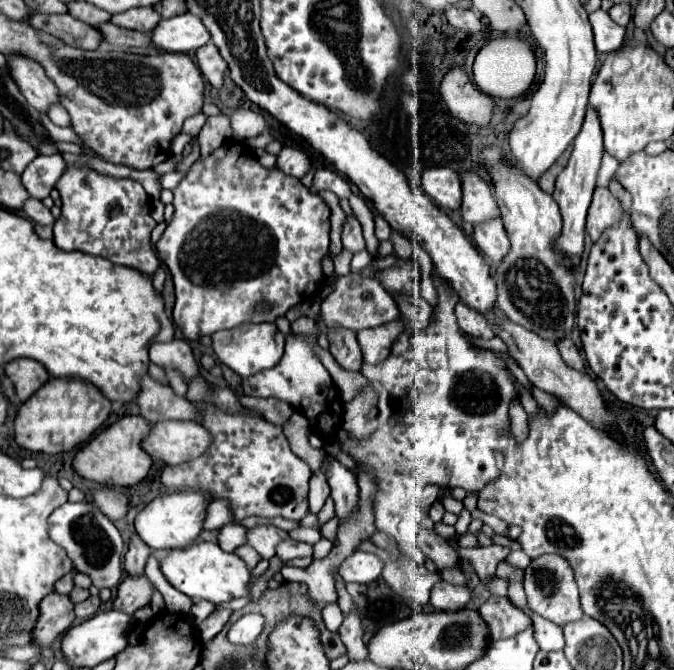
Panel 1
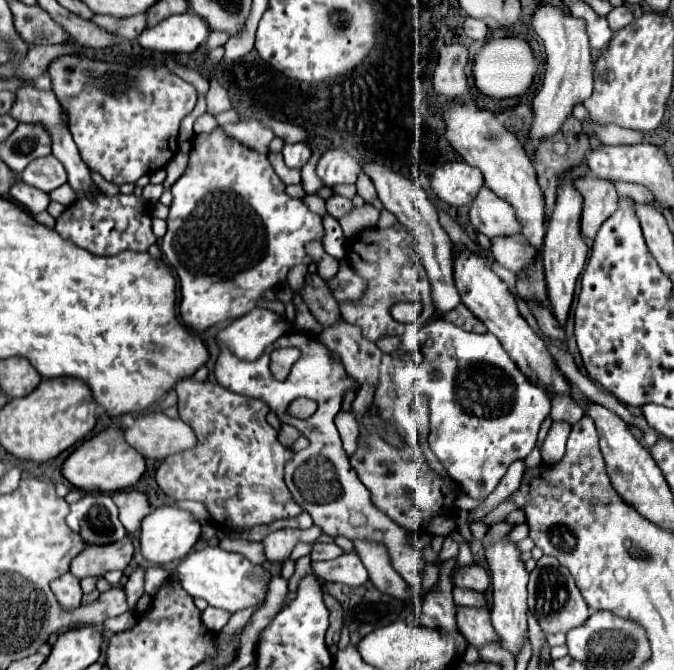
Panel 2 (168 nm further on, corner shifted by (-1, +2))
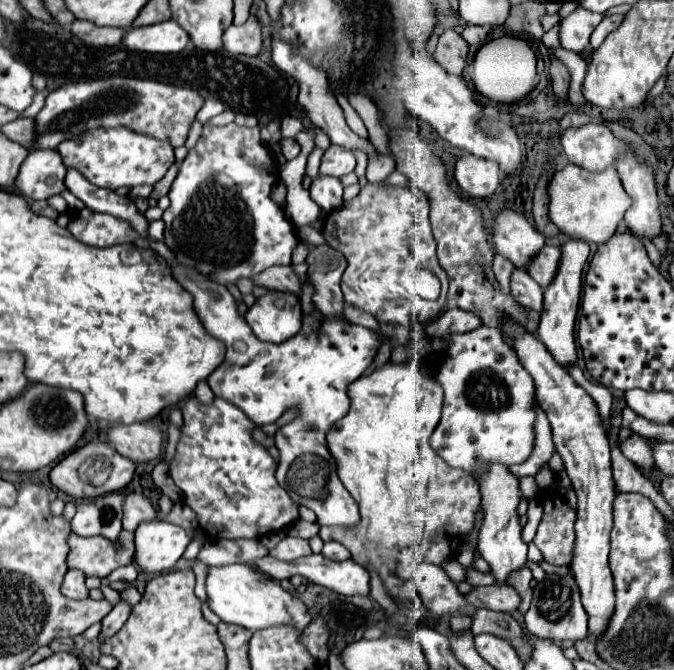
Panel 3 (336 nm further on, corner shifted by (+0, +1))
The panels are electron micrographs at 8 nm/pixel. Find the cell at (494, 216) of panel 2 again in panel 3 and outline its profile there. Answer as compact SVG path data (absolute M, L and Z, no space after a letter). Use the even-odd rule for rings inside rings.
M503 209L495 219L495 251L505 255L515 267L529 267L529 259L541 251L545 237L519 213Z

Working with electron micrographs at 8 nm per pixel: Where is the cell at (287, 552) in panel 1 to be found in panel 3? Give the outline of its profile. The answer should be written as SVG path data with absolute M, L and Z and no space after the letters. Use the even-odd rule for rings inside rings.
M327 541L327 543L323 545L323 549L321 549L321 555L325 555L327 559L333 559L333 561L345 561L345 559L351 557L349 549L343 547L343 545L337 543L337 541Z

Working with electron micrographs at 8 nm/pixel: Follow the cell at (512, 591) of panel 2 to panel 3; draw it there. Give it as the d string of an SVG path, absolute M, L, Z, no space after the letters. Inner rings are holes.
M489 467L489 475L481 475L479 491L481 491L481 529L479 529L479 539L477 539L477 549L481 557L491 565L493 575L497 577L497 583L505 583L505 577L521 567L527 561L527 543L521 539L521 525L519 525L519 515L517 515L517 505L521 499L519 491L519 479L509 471L509 467Z

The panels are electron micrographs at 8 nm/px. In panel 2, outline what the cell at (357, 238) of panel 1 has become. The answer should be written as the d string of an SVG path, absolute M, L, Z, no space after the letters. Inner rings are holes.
M336 194L336 196L332 196L330 200L326 200L326 208L328 208L328 212L330 212L334 218L344 218L346 214L352 212L354 204L352 204L352 200Z

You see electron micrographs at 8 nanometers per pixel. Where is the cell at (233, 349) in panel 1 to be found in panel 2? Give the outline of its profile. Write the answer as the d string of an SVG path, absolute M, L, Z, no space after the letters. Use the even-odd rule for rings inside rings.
M256 308L250 314L222 328L216 340L224 348L228 348L236 358L252 362L262 356L266 346L274 344L284 332L286 322L278 314L266 308Z

